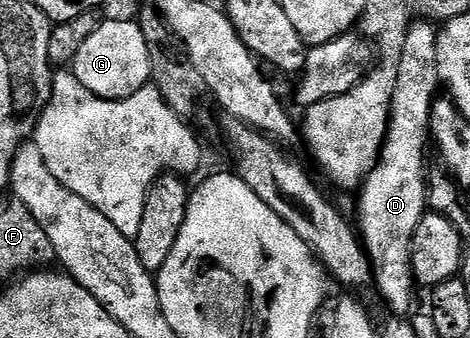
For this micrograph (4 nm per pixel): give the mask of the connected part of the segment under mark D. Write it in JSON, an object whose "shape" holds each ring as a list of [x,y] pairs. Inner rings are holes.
{"shape":[[[414,21],[397,66],[395,93],[389,110],[389,128],[381,146],[381,156],[373,171],[363,180],[357,203],[355,227],[368,256],[377,291],[397,317],[413,303],[413,266],[411,249],[415,229],[427,214],[429,205],[429,175],[425,171],[425,154],[431,151],[429,118],[431,105],[439,91],[438,28],[429,21]]]}

